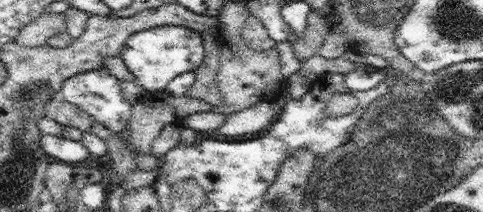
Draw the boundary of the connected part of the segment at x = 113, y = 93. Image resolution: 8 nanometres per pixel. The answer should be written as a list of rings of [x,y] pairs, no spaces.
[[[105,68],[81,72],[63,82],[61,94],[66,102],[78,106],[86,111],[92,119],[100,122],[108,130],[120,133],[128,128],[132,105],[122,95],[122,81],[112,76]]]

